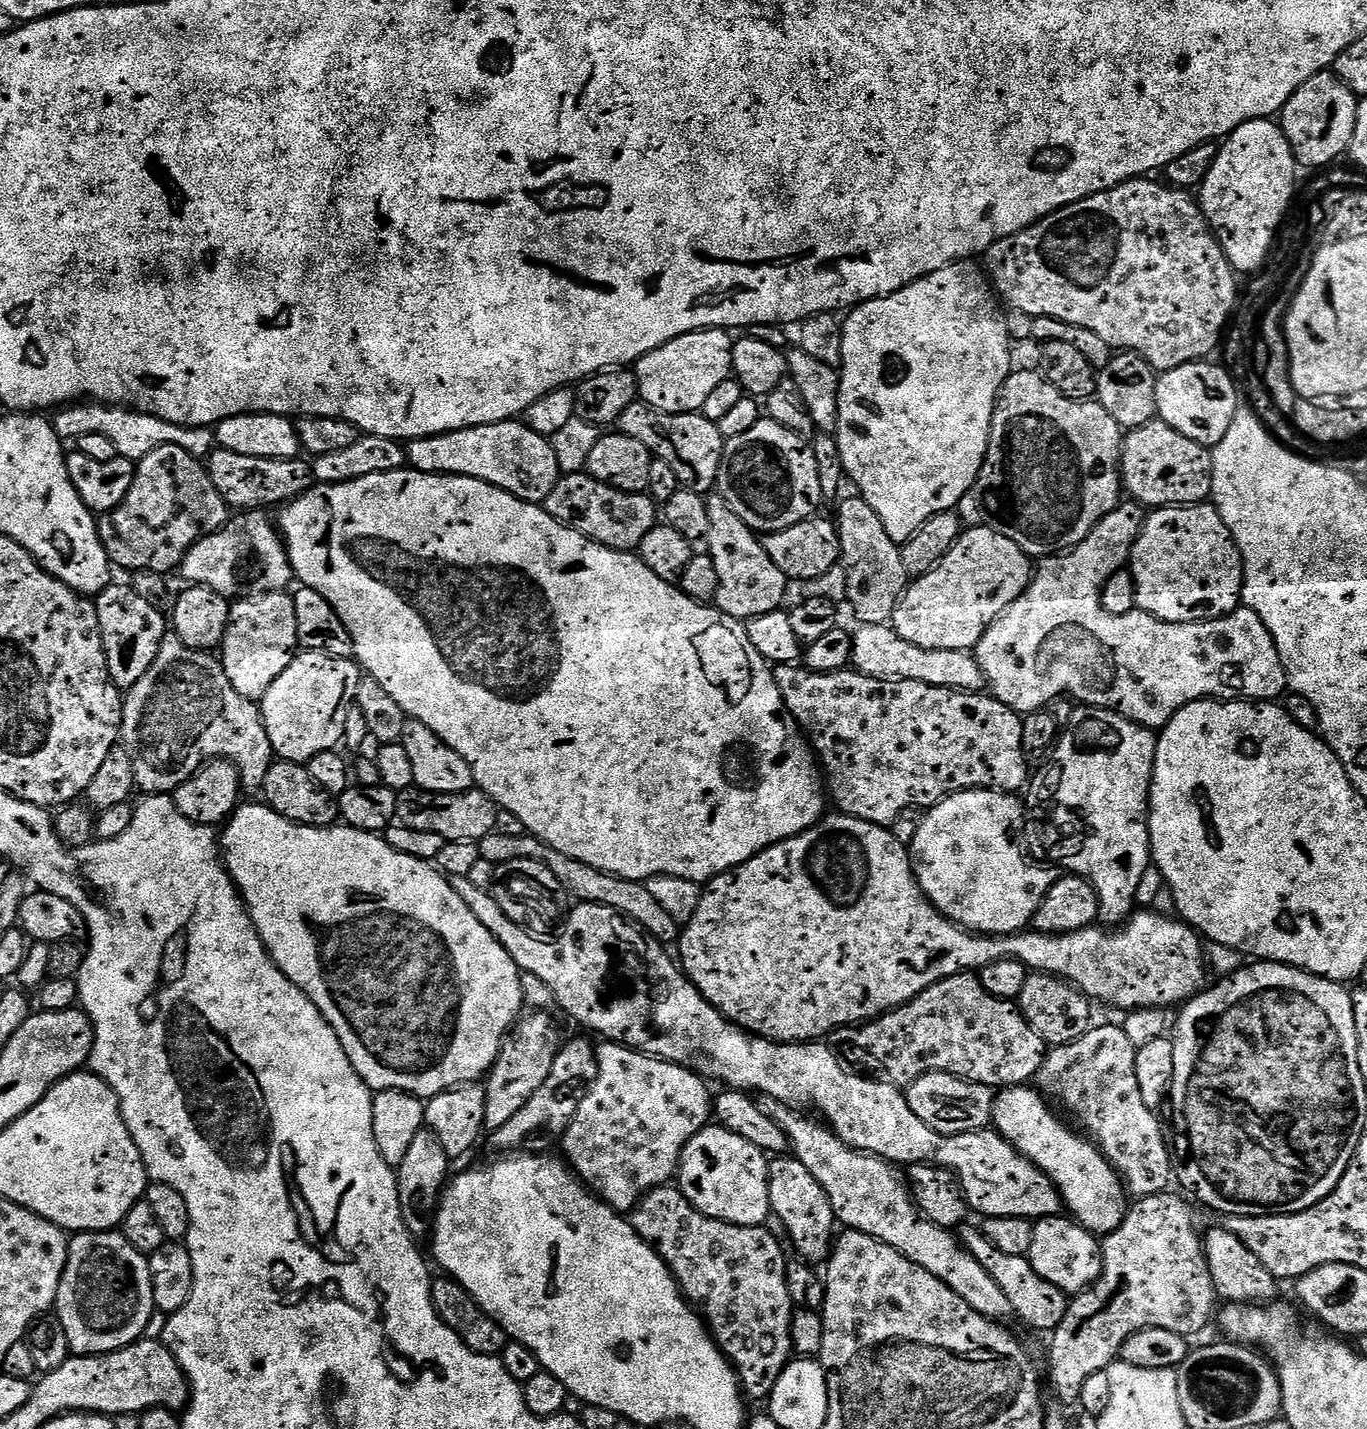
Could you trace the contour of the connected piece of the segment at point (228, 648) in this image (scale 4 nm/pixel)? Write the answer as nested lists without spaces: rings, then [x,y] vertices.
[[[287,591],[258,592],[237,599],[228,610],[228,629],[222,645],[222,663],[230,686],[248,700],[261,701],[274,678],[290,666],[297,651],[294,602]]]

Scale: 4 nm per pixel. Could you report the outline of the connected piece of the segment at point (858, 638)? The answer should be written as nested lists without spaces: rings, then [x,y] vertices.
[[[887,623],[860,624],[852,632],[851,667],[873,680],[917,680],[930,686],[959,688],[962,692],[980,692],[986,684],[980,663],[971,651],[926,650],[914,642],[906,642]]]

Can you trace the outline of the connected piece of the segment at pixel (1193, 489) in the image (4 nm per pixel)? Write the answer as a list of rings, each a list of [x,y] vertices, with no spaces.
[[[1153,418],[1123,437],[1120,474],[1123,491],[1149,509],[1203,504],[1212,495],[1212,452],[1186,434],[1178,434],[1166,421]]]

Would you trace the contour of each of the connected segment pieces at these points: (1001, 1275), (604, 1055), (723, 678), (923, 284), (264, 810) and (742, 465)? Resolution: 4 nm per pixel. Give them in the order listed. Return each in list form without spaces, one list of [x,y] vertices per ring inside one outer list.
[[[964,1226],[959,1229],[961,1244],[968,1249],[968,1253],[973,1258],[982,1262],[982,1266],[994,1278],[994,1282],[998,1282],[998,1286],[1002,1286],[1002,1292],[1006,1294],[1006,1298],[1010,1298],[1013,1313],[1017,1317],[1020,1315],[1030,1327],[1037,1328],[1038,1331],[1045,1332],[1045,1334],[1056,1329],[1068,1309],[1069,1293],[1054,1286],[1054,1282],[1046,1282],[1046,1278],[1042,1278],[1042,1274],[1038,1274],[1038,1270],[1034,1270],[1034,1266],[1030,1266],[1027,1256],[1002,1254],[1002,1250],[998,1250],[998,1246],[994,1246],[984,1237],[983,1231],[979,1227],[968,1227]]]
[[[600,1042],[596,1044],[598,1074],[594,1078],[592,1085],[589,1086],[588,1092],[582,1098],[582,1102],[570,1122],[570,1126],[564,1131],[562,1137],[562,1143],[564,1143],[562,1156],[568,1167],[571,1168],[572,1171],[580,1177],[581,1181],[583,1181],[595,1195],[599,1196],[605,1204],[610,1205],[614,1211],[621,1214],[631,1213],[644,1193],[651,1192],[654,1188],[665,1187],[665,1185],[671,1181],[668,1179],[670,1179],[671,1176],[673,1179],[673,1177],[677,1175],[685,1146],[687,1146],[702,1129],[709,1127],[710,1121],[714,1116],[714,1092],[711,1092],[711,1090],[704,1085],[704,1080],[698,1073],[691,1072],[688,1068],[683,1068],[683,1066],[680,1065],[683,1063],[673,1062],[671,1059],[661,1058],[655,1054],[649,1054],[644,1050],[641,1050],[641,1052],[636,1051],[640,1050],[623,1042]]]
[[[405,466],[397,472],[383,472],[382,474],[366,474],[366,478],[358,478],[341,484],[321,484],[301,492],[294,500],[289,500],[279,509],[278,531],[288,549],[288,561],[292,563],[293,577],[303,587],[314,590],[334,606],[338,618],[346,626],[350,637],[350,648],[354,653],[354,659],[367,675],[373,676],[378,682],[382,682],[382,690],[402,706],[405,717],[420,720],[442,742],[446,742],[466,762],[472,771],[472,779],[475,787],[485,792],[489,798],[495,800],[500,808],[510,810],[515,814],[522,826],[533,836],[537,836],[542,842],[549,844],[554,850],[574,858],[578,862],[586,862],[586,866],[594,866],[603,872],[610,872],[614,876],[621,876],[623,880],[634,880],[646,882],[651,876],[677,876],[697,882],[713,880],[715,876],[721,876],[739,864],[745,864],[750,858],[764,852],[770,846],[780,843],[781,840],[789,840],[806,829],[813,828],[825,815],[824,796],[826,800],[826,784],[822,779],[822,768],[818,763],[818,757],[811,745],[805,742],[806,736],[795,716],[788,711],[780,693],[780,681],[777,673],[770,667],[767,660],[758,654],[754,642],[750,642],[750,634],[745,621],[736,620],[730,614],[726,614],[720,608],[709,606],[699,600],[692,600],[685,592],[681,592],[675,583],[658,578],[658,574],[651,572],[648,567],[640,561],[639,555],[632,552],[615,552],[605,544],[595,544],[588,540],[582,533],[574,531],[566,524],[560,524],[549,512],[544,511],[539,504],[530,504],[526,500],[520,500],[509,492],[495,488],[484,480],[475,480],[469,476],[450,476],[434,472],[418,472],[411,467]]]
[[[957,262],[944,268],[934,270],[928,276],[919,276],[905,288],[891,292],[889,296],[877,296],[874,300],[857,303],[851,309],[848,321],[843,321],[842,354],[838,371],[840,374],[840,397],[838,398],[838,422],[834,433],[838,442],[840,457],[844,463],[847,479],[856,483],[855,491],[870,504],[871,509],[878,514],[886,533],[896,545],[902,545],[930,518],[939,512],[951,512],[956,503],[964,495],[971,493],[976,487],[976,479],[984,465],[984,456],[988,453],[988,435],[992,425],[992,411],[996,408],[996,398],[1000,387],[1004,385],[1009,372],[1013,371],[1012,352],[1008,349],[1010,337],[1004,321],[1005,313],[1000,312],[1001,305],[986,279],[972,262]]]
[[[241,803],[223,825],[222,863],[239,888],[244,904],[248,907],[248,915],[251,916],[264,947],[272,955],[272,961],[280,967],[282,974],[290,978],[290,982],[294,982],[306,993],[314,1006],[318,1006],[326,1022],[330,1022],[364,1084],[373,1093],[394,1088],[408,1092],[411,1096],[431,1098],[456,1088],[459,1084],[479,1081],[491,1072],[492,1063],[500,1052],[501,1040],[525,1007],[524,984],[520,981],[522,973],[508,951],[496,941],[494,934],[490,934],[490,930],[486,930],[486,926],[482,926],[482,922],[478,922],[474,914],[470,914],[470,906],[466,906],[466,902],[462,902],[462,898],[458,898],[458,894],[452,889],[451,879],[429,861],[428,865],[426,861],[419,860],[408,852],[391,848],[379,835],[347,826],[311,828],[305,824],[295,824],[268,807],[267,803],[259,803]]]
[[[767,418],[750,426],[746,434],[725,439],[716,488],[730,510],[760,534],[777,532],[812,519],[817,515],[819,508],[816,507],[825,499],[811,443]]]

